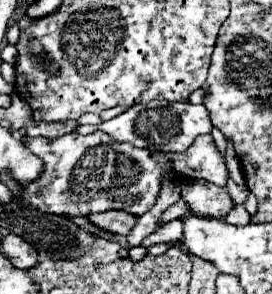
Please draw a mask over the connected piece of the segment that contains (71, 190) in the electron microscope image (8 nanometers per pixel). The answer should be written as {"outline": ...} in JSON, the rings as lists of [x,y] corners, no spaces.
{"outline":[[[96,130],[88,136],[64,134],[60,138],[26,138],[24,146],[44,162],[36,180],[22,184],[18,202],[40,212],[62,216],[90,216],[106,210],[126,210],[136,216],[148,212],[160,190],[160,178],[166,172],[180,172],[186,178],[204,178],[216,186],[226,186],[228,168],[210,134],[198,136],[184,154],[164,154],[132,144],[116,144],[108,134]]]}

